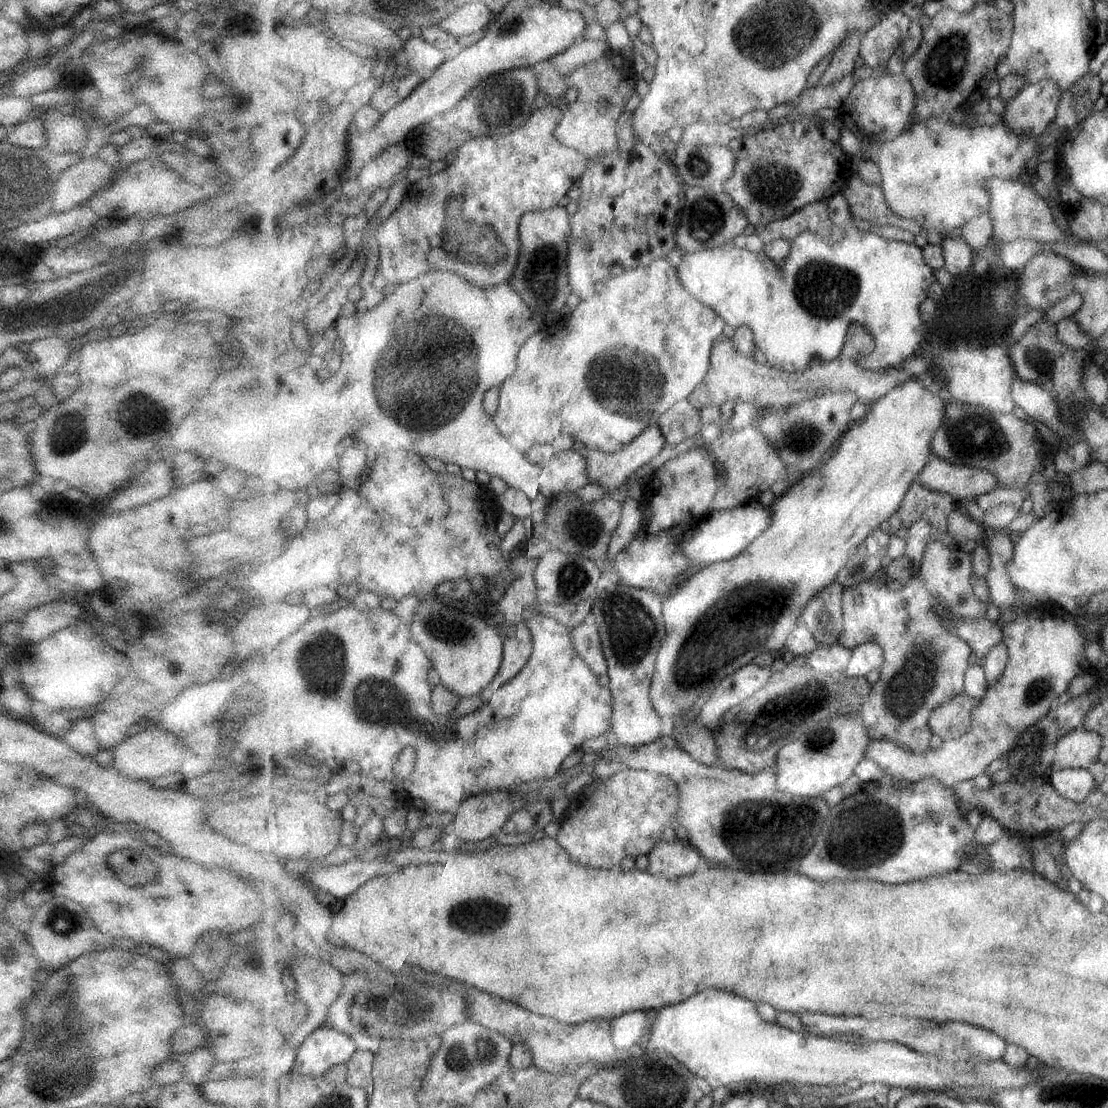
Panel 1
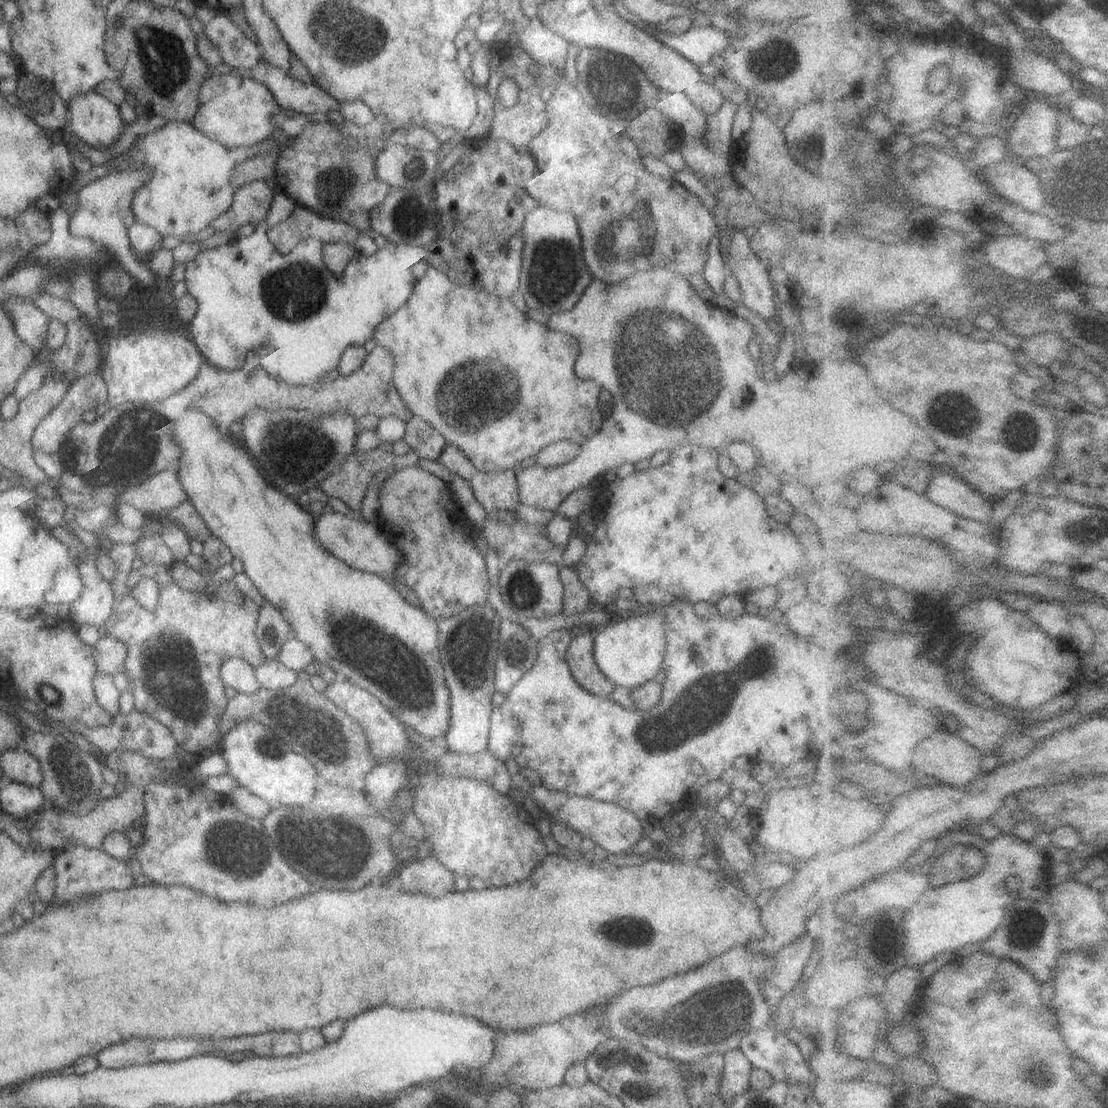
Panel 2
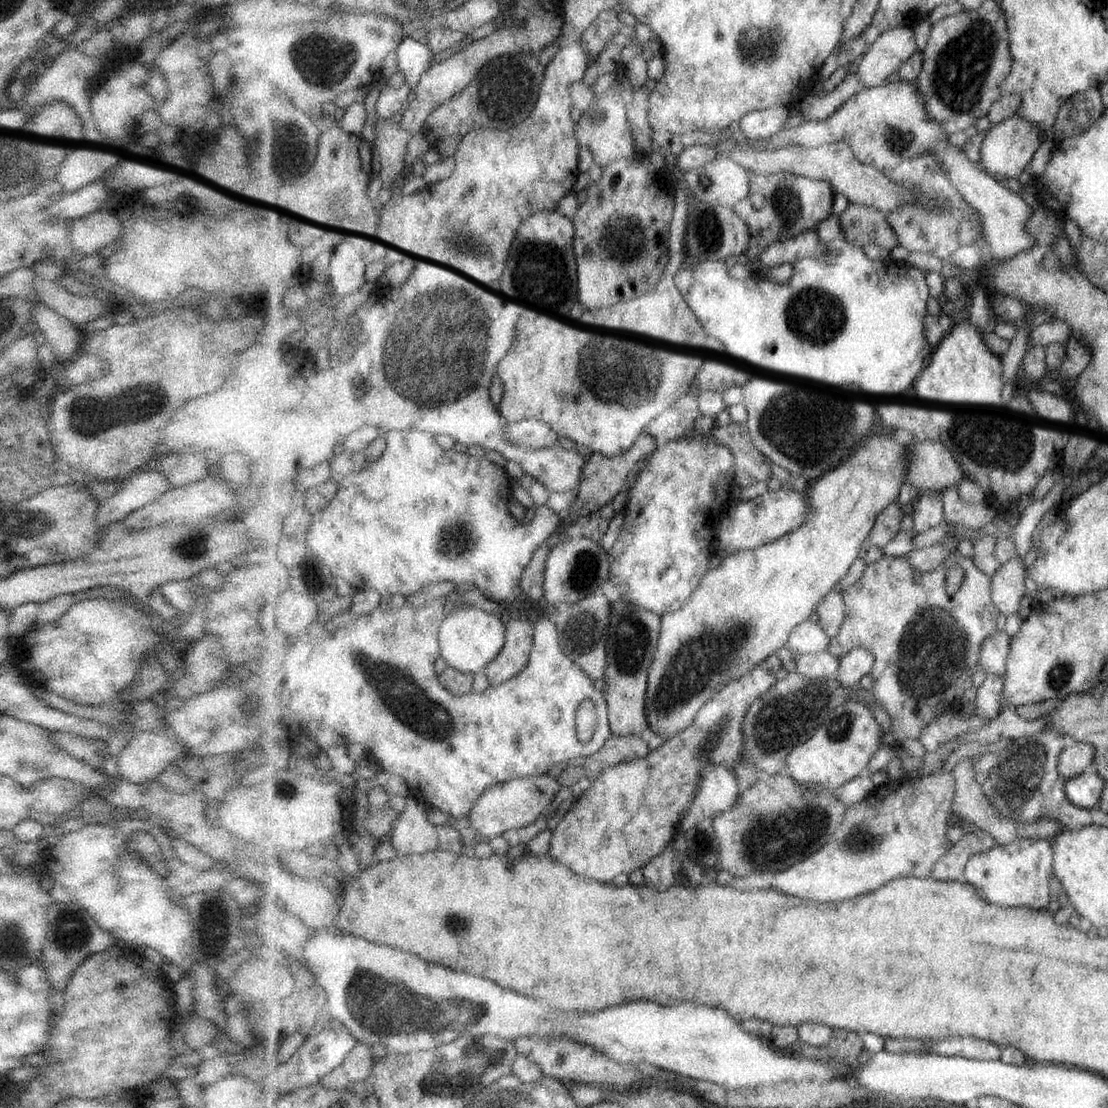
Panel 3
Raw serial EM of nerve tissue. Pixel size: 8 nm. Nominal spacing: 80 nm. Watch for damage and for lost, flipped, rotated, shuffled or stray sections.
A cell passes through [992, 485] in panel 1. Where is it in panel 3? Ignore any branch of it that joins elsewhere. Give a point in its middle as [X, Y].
[933, 469]

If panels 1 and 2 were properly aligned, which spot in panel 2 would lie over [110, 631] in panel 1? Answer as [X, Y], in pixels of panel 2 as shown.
[985, 629]

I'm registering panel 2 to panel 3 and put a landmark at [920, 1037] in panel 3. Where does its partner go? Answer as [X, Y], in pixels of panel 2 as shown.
[177, 1044]

